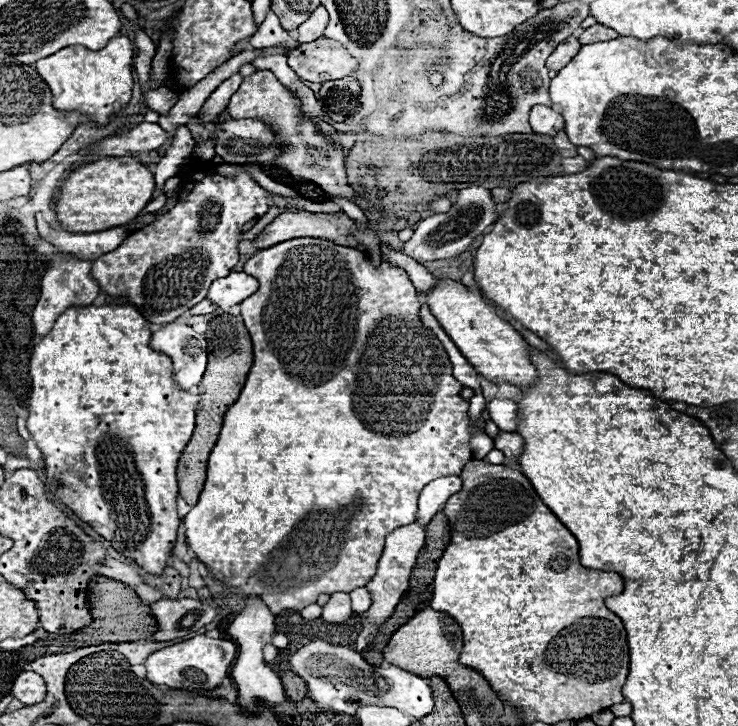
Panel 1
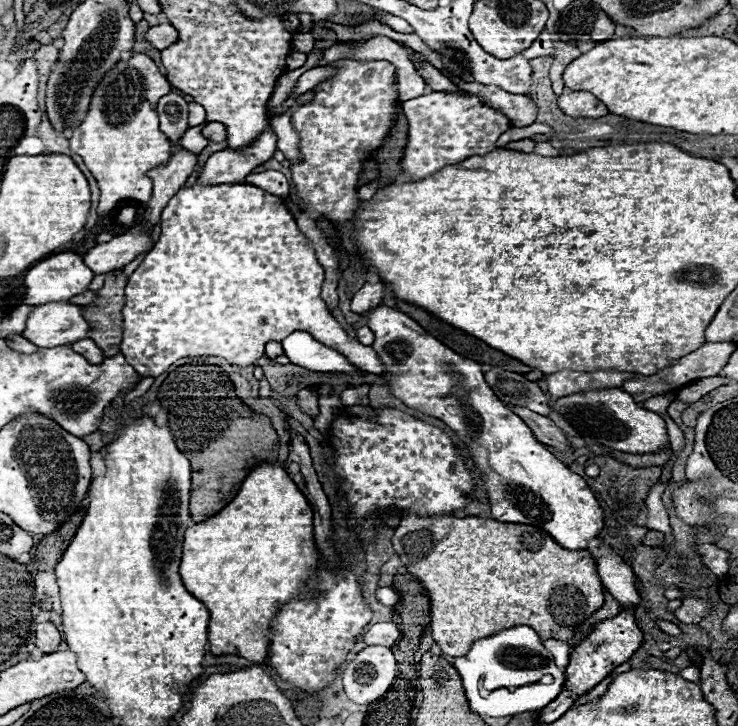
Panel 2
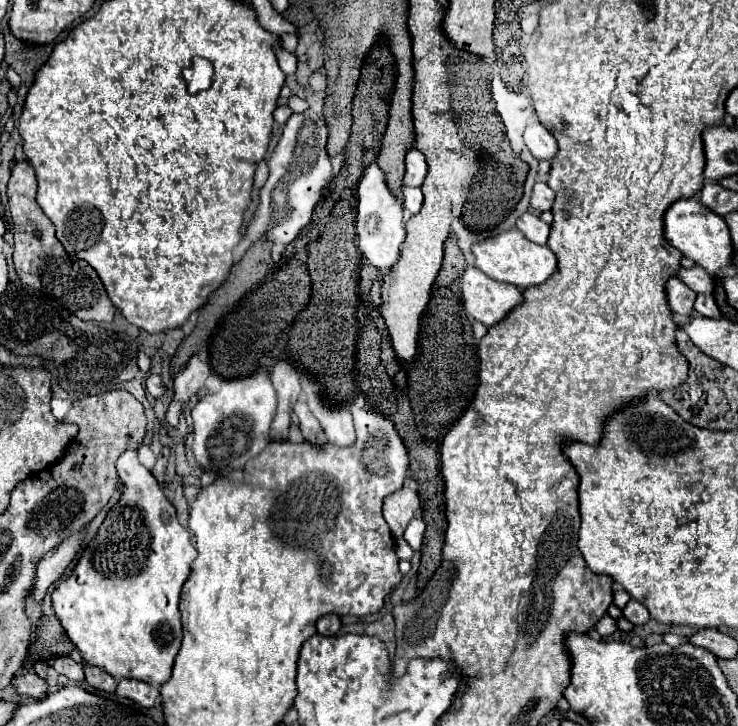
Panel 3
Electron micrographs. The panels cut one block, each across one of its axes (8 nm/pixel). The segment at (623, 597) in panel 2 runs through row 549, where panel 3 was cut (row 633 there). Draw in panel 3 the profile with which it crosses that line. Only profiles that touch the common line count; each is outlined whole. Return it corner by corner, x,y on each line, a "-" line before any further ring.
608,614
602,616
602,620
598,620
598,624
596,624
596,630
598,630
600,636
608,636
608,634
612,634
616,630
616,620
610,618

